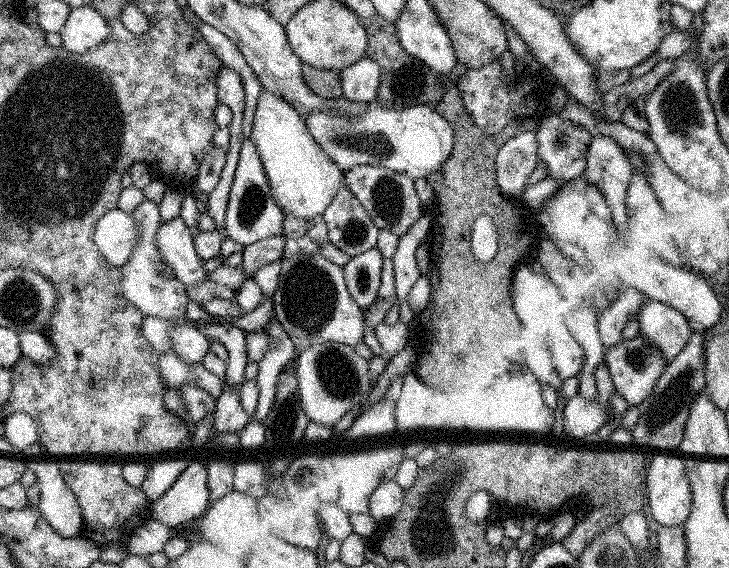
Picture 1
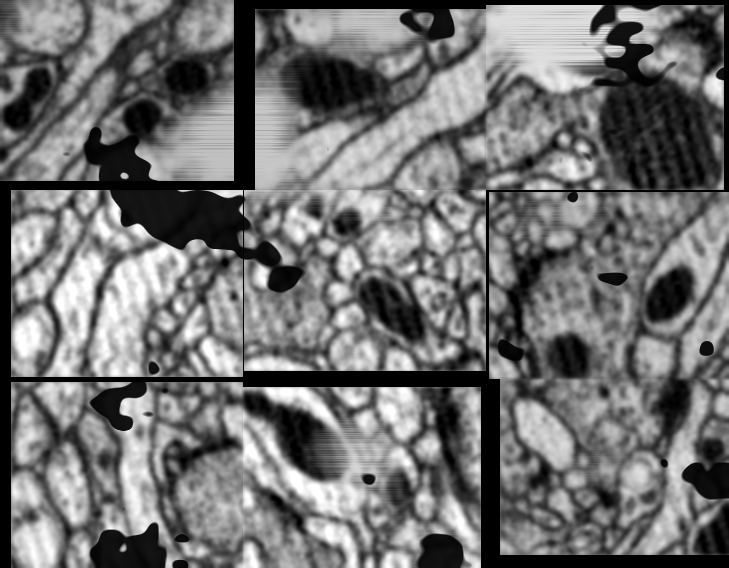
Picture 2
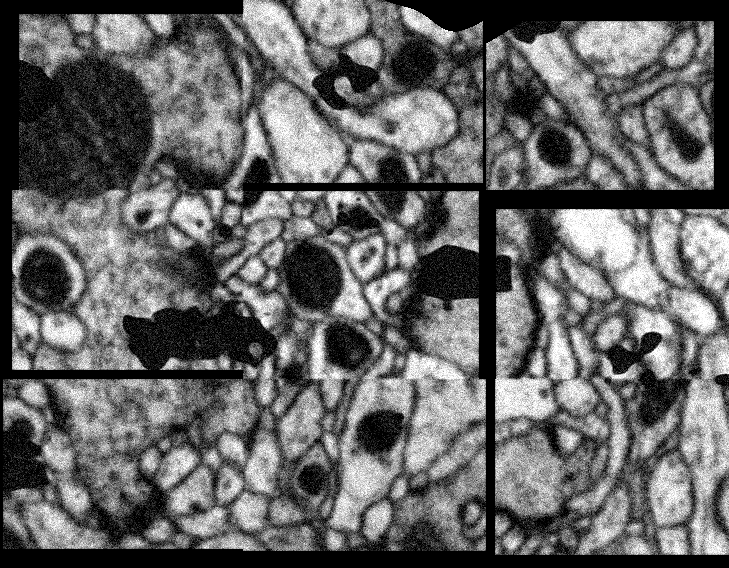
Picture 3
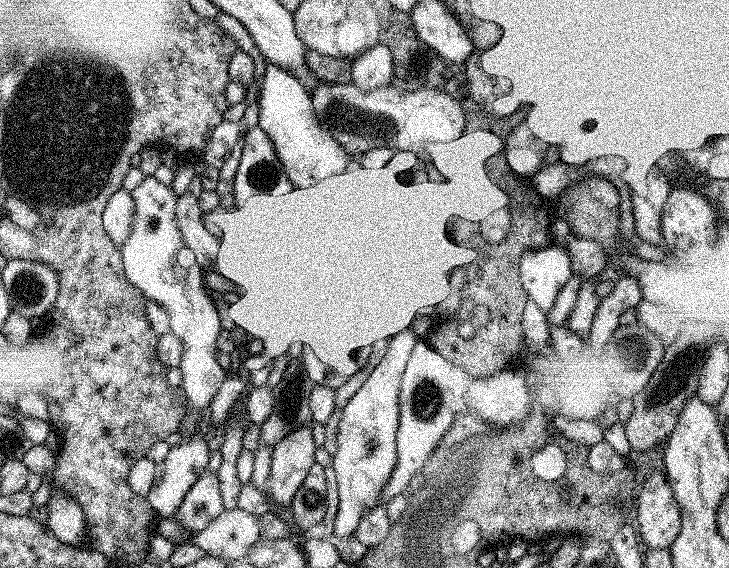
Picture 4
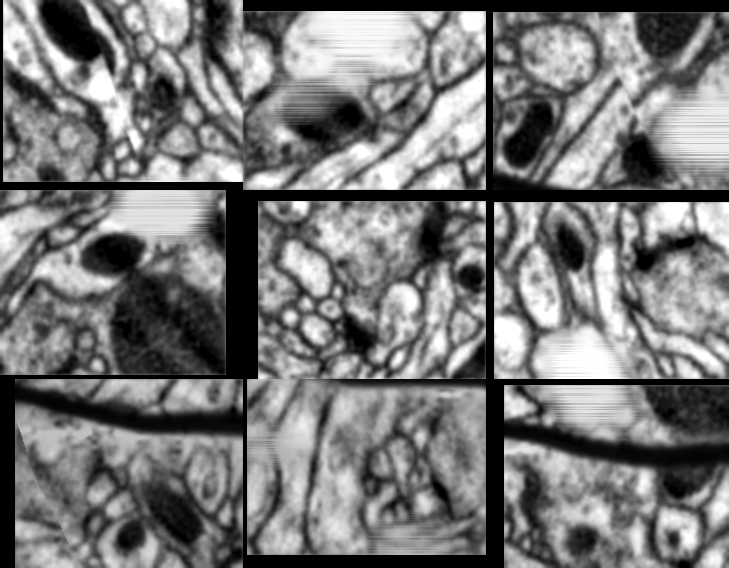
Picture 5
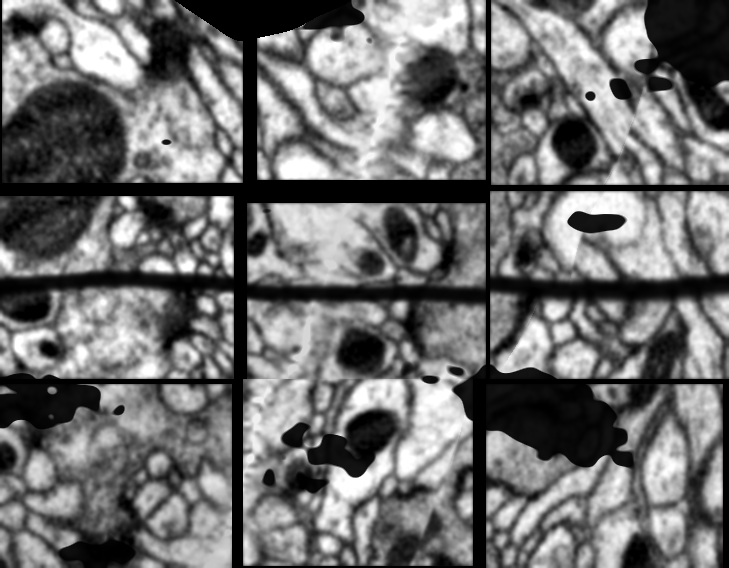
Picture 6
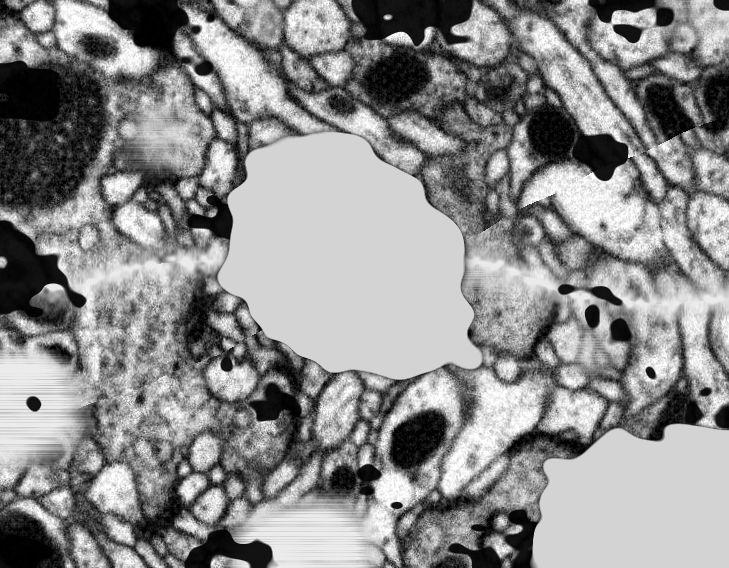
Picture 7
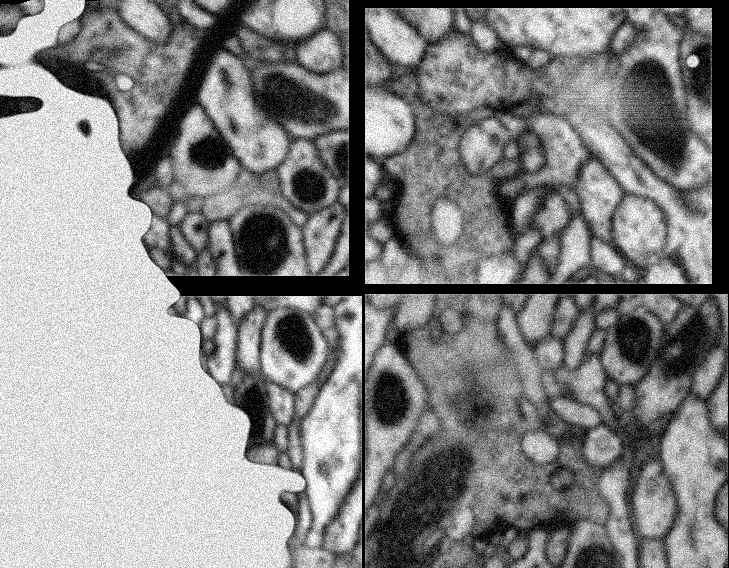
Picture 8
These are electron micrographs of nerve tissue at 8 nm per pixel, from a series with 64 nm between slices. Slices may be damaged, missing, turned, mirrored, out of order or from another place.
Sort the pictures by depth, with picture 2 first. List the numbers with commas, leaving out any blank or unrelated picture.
2, 5, 7, 6, 3, 1, 4, 8

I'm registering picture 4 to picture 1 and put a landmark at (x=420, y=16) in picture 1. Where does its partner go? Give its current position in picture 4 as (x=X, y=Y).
(x=429, y=2)

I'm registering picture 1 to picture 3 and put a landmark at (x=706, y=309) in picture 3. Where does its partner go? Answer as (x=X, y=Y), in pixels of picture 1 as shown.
(x=706, y=294)

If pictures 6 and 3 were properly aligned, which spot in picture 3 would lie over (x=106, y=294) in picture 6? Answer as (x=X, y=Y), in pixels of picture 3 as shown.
(x=136, y=278)

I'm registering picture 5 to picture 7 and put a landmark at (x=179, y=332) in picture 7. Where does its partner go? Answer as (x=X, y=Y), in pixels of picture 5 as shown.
(x=555, y=512)

